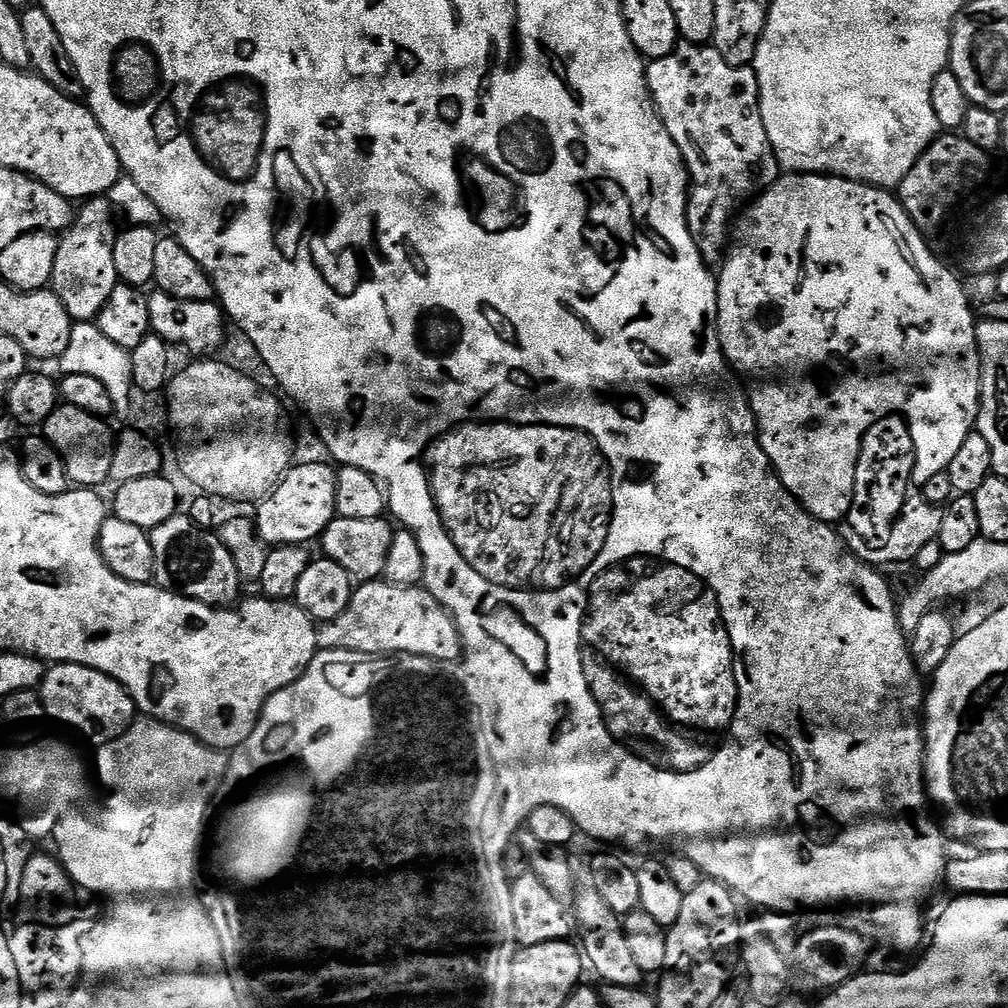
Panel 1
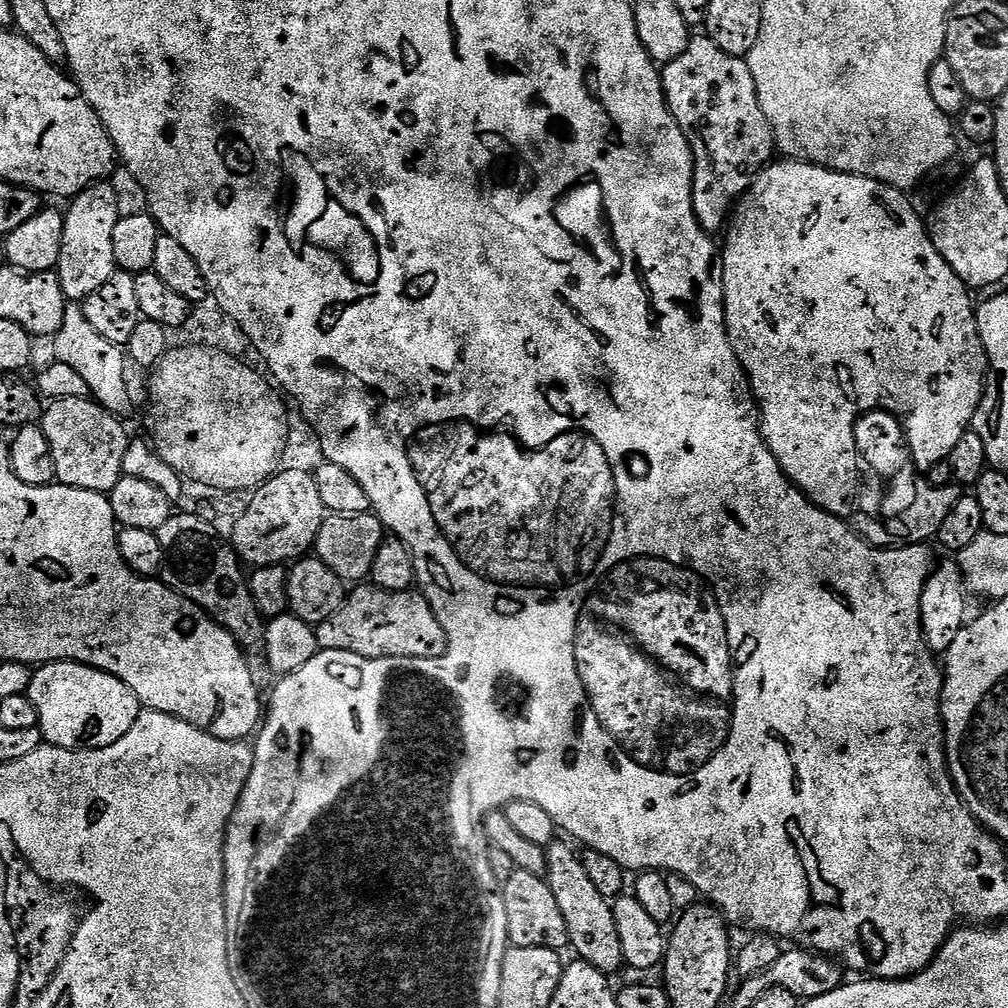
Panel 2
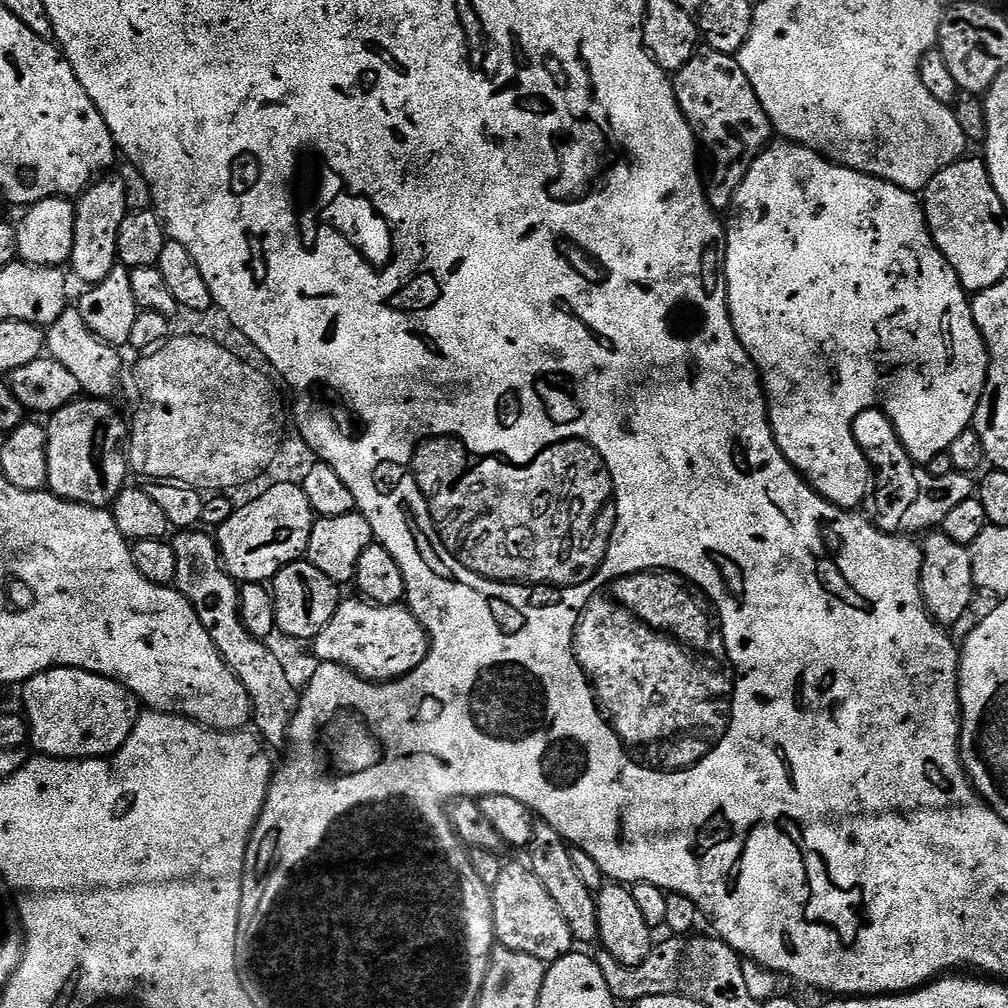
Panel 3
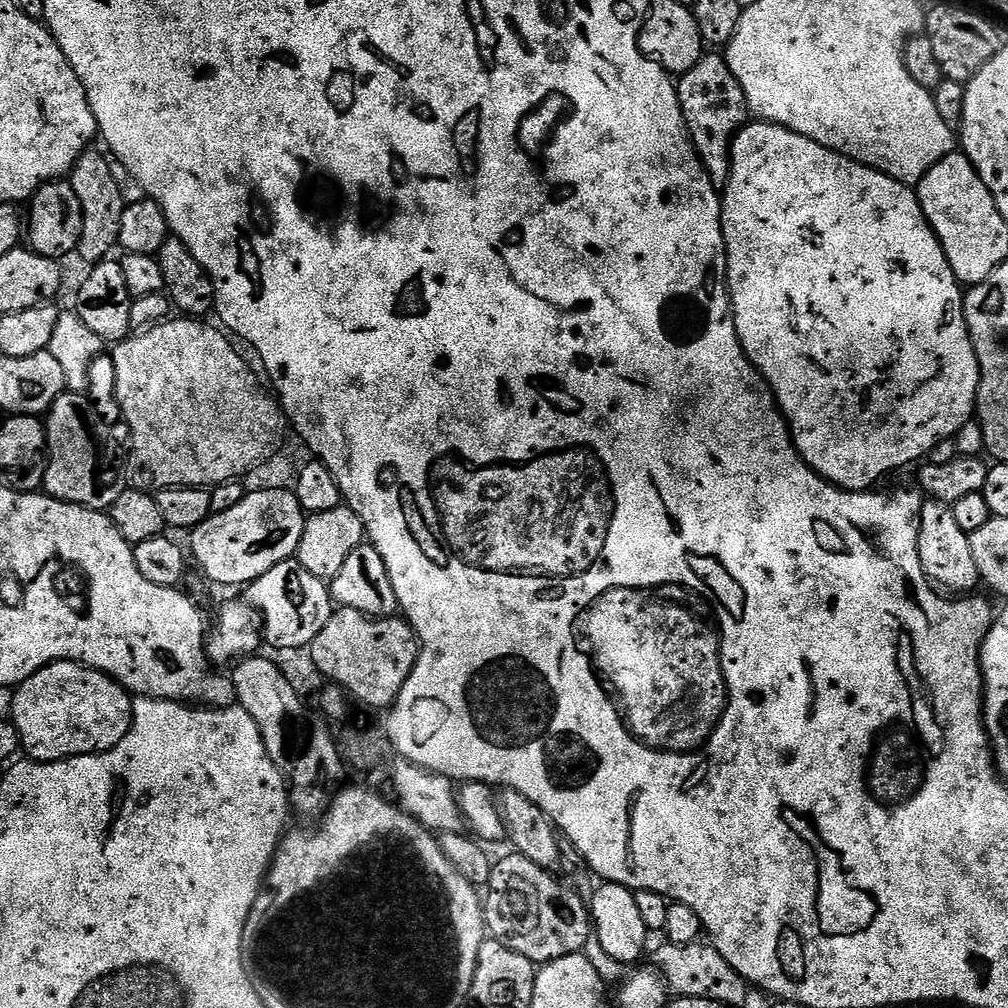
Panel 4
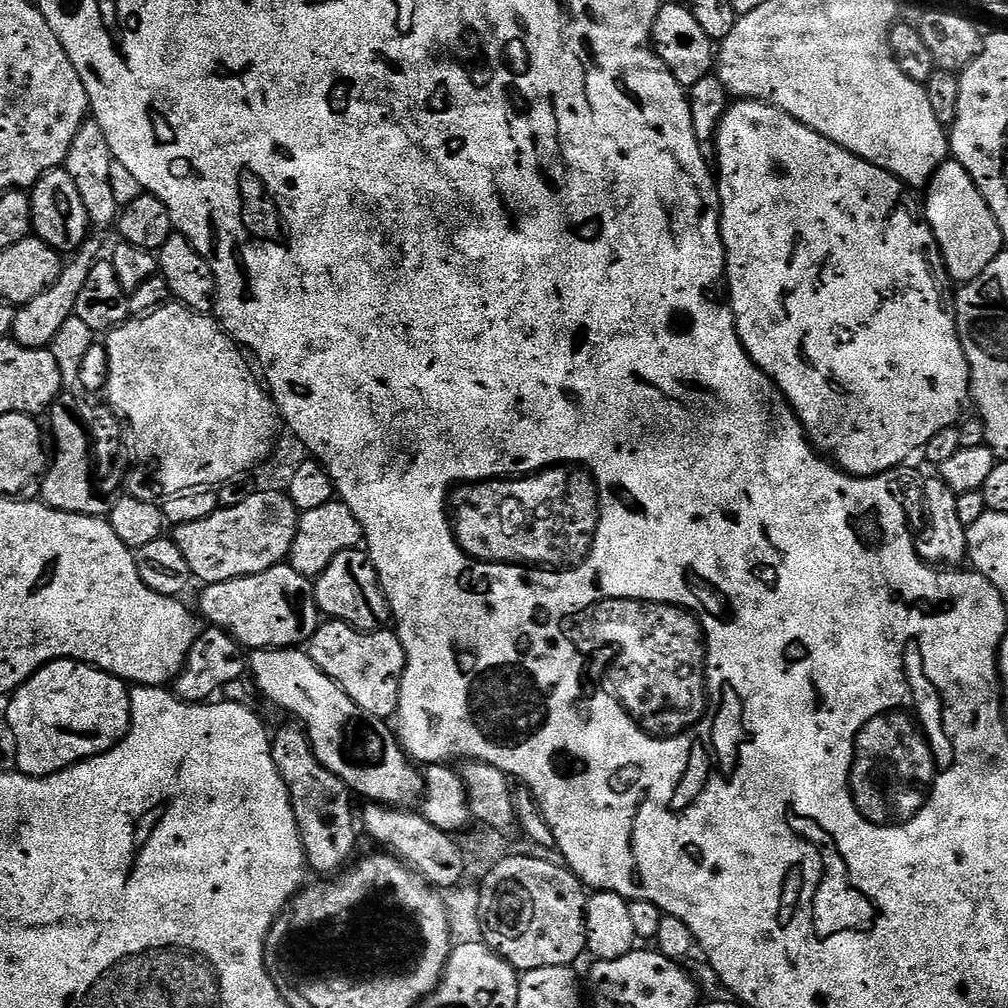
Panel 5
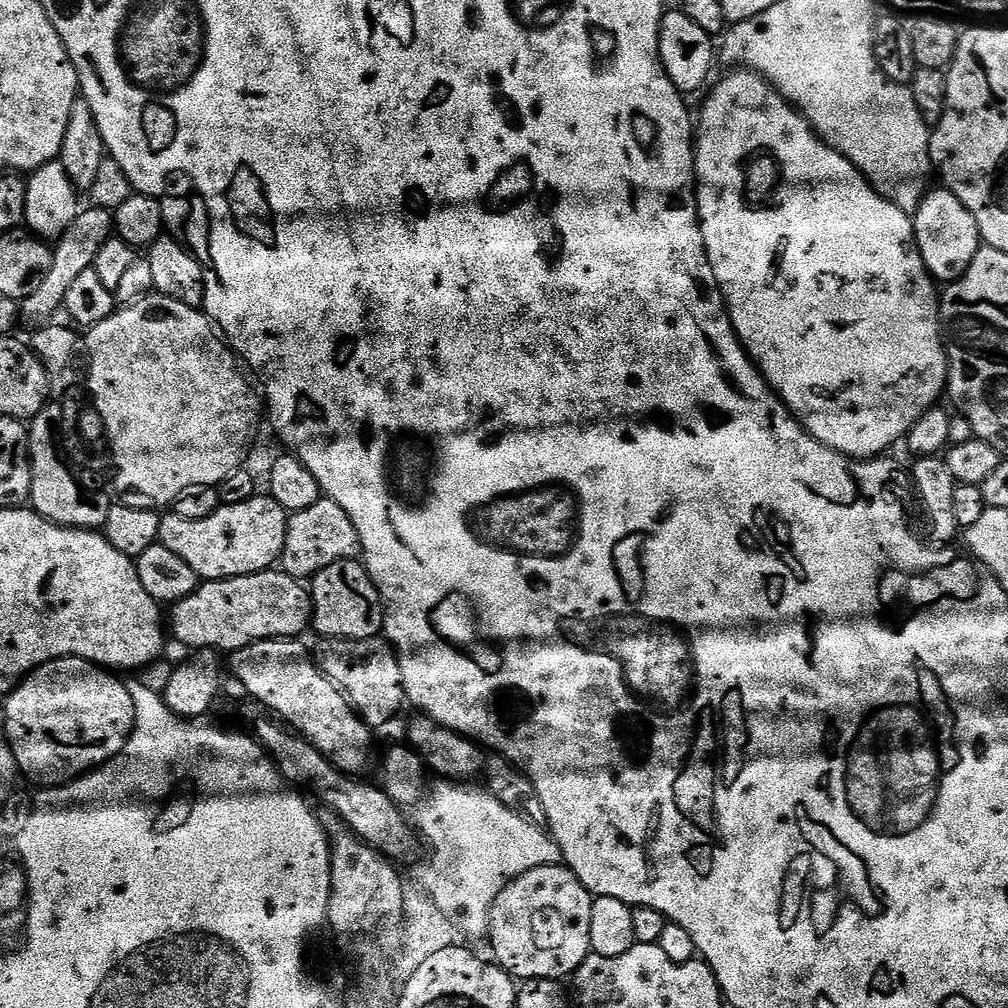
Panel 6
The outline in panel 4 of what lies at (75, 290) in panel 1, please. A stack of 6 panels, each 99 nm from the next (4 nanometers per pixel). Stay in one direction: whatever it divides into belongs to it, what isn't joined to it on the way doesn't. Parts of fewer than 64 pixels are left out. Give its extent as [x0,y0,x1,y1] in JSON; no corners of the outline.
[70,150,126,266]

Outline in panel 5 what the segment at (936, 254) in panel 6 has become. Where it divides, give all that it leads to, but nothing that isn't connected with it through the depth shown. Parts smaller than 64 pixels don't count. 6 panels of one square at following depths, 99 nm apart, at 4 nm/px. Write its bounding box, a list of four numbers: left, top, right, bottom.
[922,158,1006,285]

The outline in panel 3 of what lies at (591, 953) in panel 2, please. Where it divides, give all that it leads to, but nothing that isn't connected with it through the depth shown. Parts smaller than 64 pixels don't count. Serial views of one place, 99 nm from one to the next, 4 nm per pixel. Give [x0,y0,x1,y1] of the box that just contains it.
[526,822,600,945]

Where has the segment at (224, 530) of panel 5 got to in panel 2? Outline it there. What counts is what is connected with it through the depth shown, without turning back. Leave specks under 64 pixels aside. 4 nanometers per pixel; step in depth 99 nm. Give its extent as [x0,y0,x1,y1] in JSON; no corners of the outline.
[230,467,325,566]

